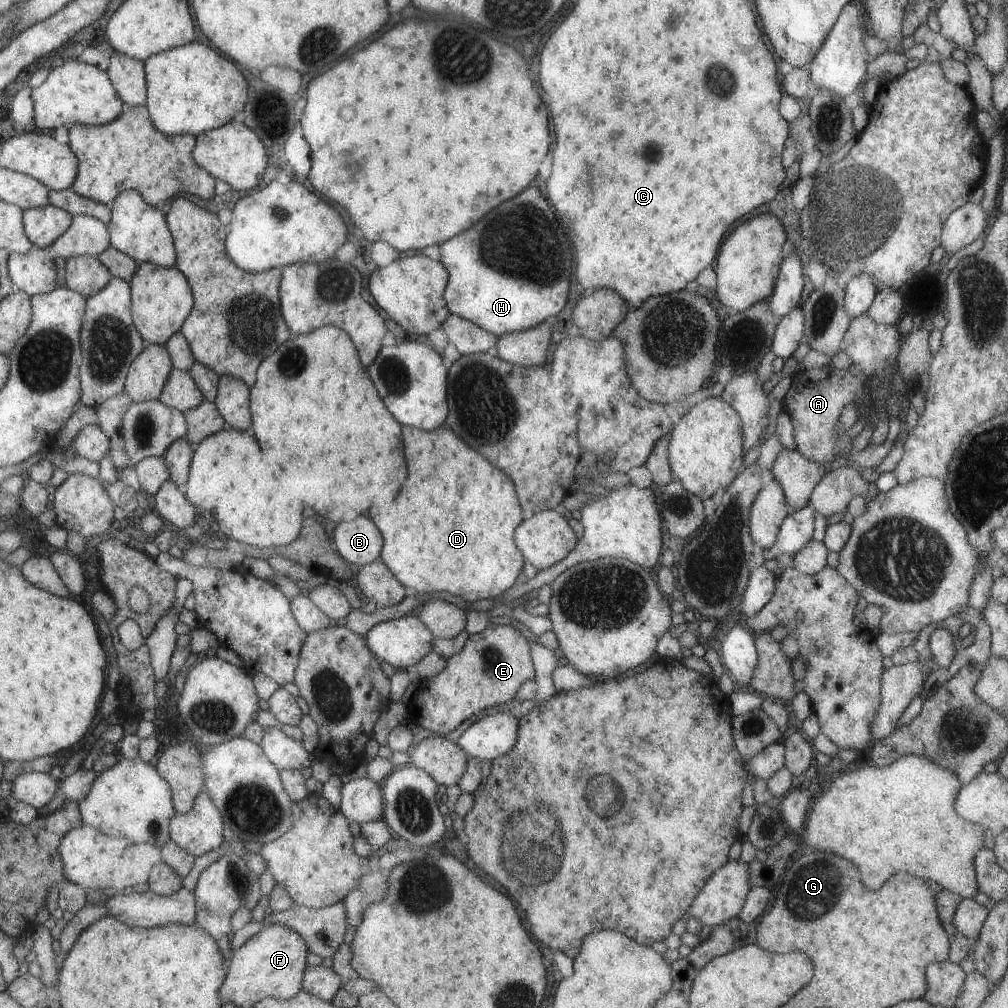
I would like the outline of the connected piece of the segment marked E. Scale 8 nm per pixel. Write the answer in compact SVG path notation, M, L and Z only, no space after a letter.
M489 624L485 630L471 633L463 648L457 654L447 658L444 668L437 676L429 677L423 681L419 690L407 704L408 722L410 725L427 728L431 734L439 736L447 734L479 710L513 700L515 692L526 680L533 680L533 665L531 665L528 640L511 625Z

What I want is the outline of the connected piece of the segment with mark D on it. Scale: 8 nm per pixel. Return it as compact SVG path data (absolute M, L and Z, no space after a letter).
M401 426L401 432L409 474L413 476L407 476L407 480L397 488L389 502L369 508L369 518L382 536L379 560L413 593L436 595L444 590L469 603L499 596L515 584L515 578L525 561L513 538L515 528L523 519L522 508L511 480L501 470L493 468L475 450L465 446L445 426L433 432Z

